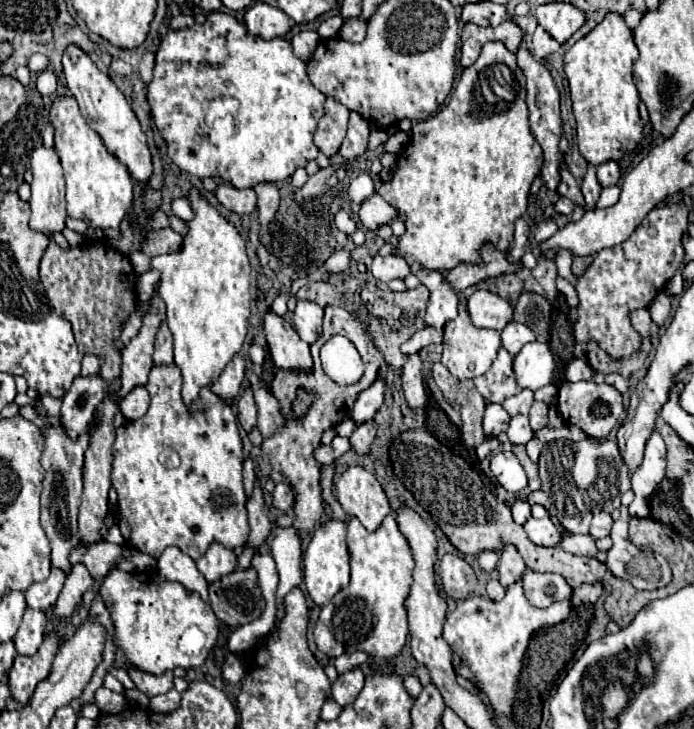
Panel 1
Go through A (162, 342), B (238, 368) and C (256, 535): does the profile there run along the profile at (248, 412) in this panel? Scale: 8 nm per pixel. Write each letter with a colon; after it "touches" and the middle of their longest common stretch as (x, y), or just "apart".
A: apart
B: touches (240, 391)
C: apart

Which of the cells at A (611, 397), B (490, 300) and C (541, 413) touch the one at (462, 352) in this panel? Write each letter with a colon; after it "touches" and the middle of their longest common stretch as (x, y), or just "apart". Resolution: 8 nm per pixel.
A: apart
B: touches (473, 321)
C: apart

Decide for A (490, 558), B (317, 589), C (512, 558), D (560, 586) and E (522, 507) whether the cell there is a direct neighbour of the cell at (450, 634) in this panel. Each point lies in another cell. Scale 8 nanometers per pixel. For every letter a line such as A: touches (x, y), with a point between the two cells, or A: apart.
A: apart
B: apart
C: touches (513, 582)
D: touches (536, 606)
E: apart

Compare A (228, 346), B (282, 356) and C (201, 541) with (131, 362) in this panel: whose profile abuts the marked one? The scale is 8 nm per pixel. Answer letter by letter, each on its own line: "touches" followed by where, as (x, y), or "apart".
A: touches (163, 303)
B: apart
C: touches (148, 374)

